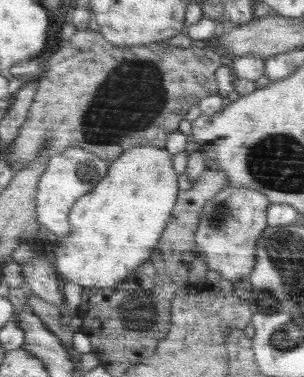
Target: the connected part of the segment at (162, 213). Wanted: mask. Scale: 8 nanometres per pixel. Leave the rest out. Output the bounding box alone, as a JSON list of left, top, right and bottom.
[55,142,182,290]

